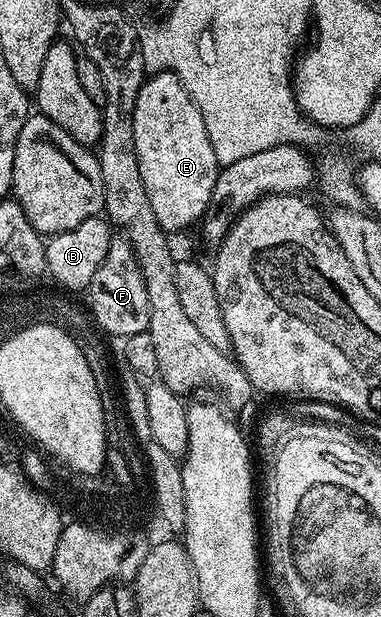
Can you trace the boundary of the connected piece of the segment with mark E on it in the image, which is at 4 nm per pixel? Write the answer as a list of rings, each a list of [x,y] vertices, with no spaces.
[[[170,71],[149,75],[142,90],[138,90],[134,150],[138,150],[138,171],[142,173],[154,218],[158,218],[164,231],[175,234],[191,224],[199,225],[210,206],[222,165],[214,154],[214,146],[210,146],[210,134],[206,134],[206,122],[202,122],[194,98]]]

